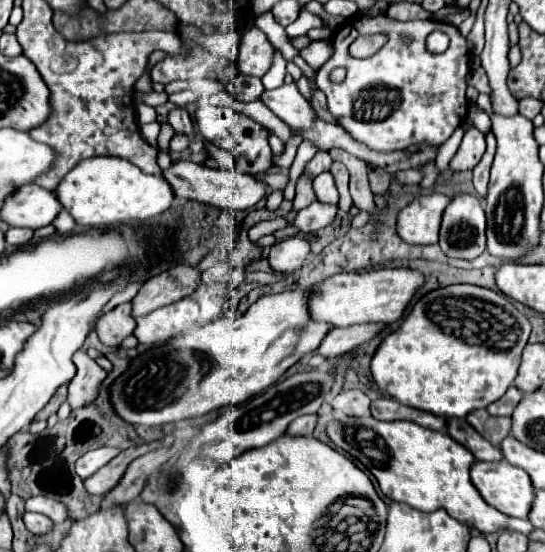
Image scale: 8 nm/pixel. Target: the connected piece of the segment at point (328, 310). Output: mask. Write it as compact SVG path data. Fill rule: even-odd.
M378 269L378 271L364 271L364 273L338 273L312 287L312 291L314 291L314 297L310 301L312 319L332 323L334 327L350 327L350 325L378 323L378 321L394 323L404 315L410 299L416 295L416 291L424 283L426 283L426 277L414 269Z

